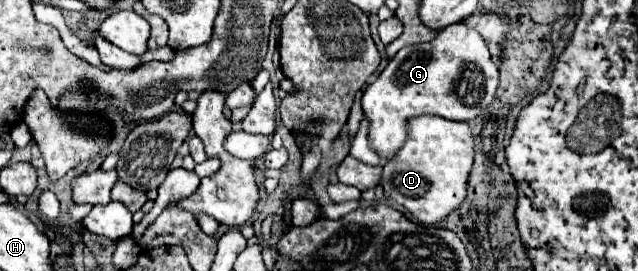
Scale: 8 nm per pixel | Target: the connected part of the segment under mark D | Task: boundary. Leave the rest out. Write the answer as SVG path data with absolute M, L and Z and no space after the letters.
M418 116L410 120L404 148L384 164L382 188L386 198L404 206L420 222L434 226L444 222L446 216L466 200L472 164L474 136L466 122L450 122L440 116Z

